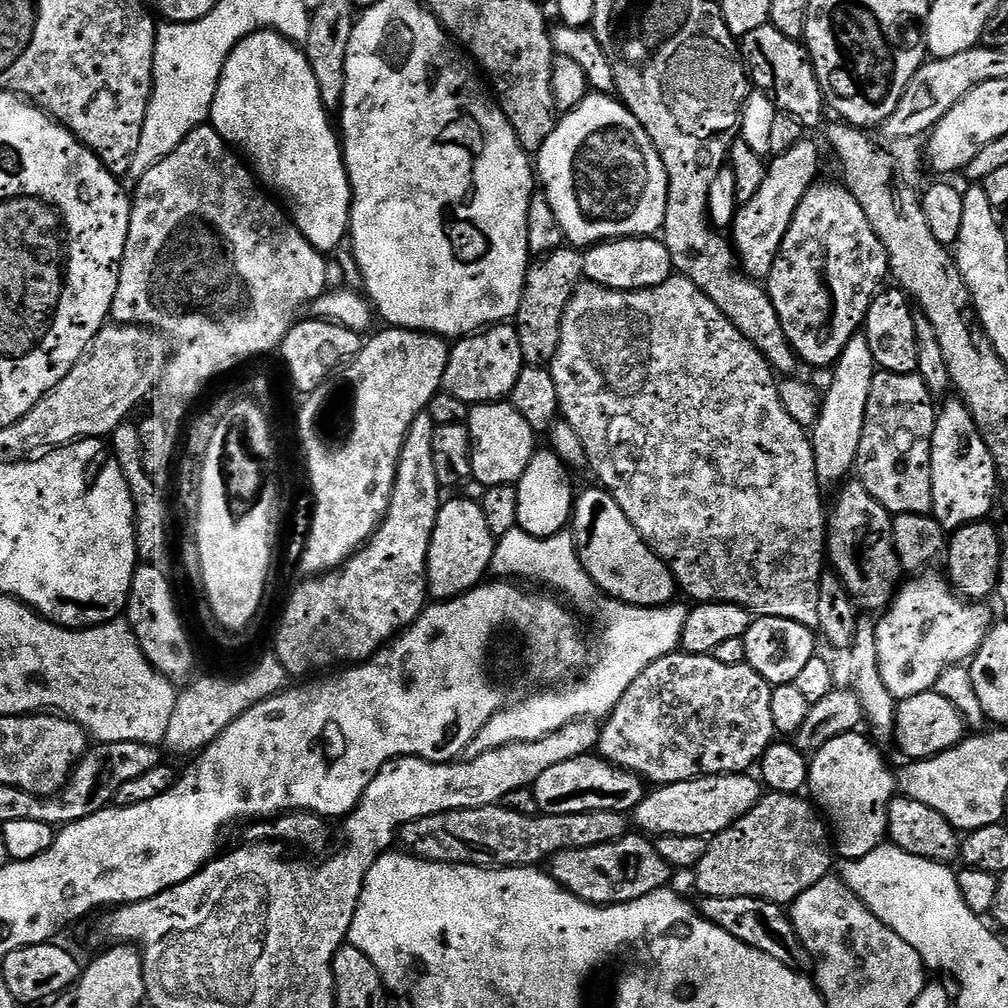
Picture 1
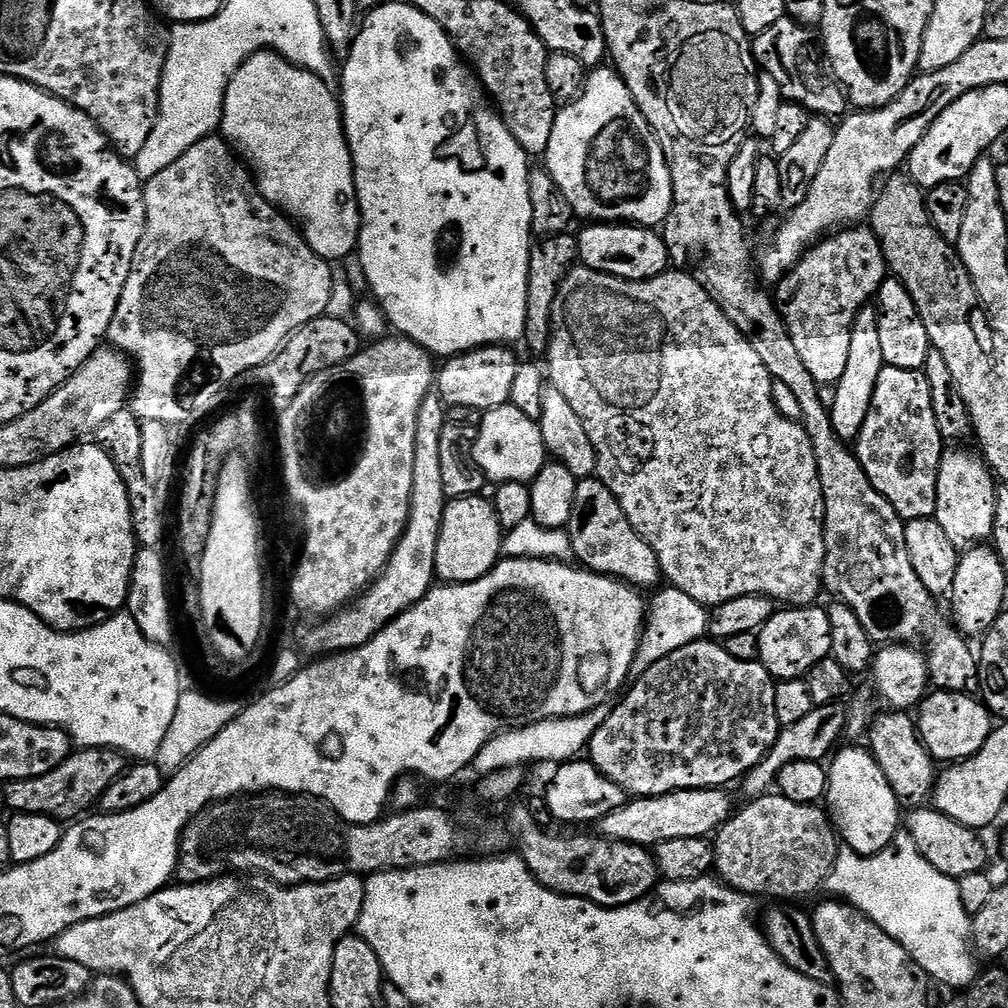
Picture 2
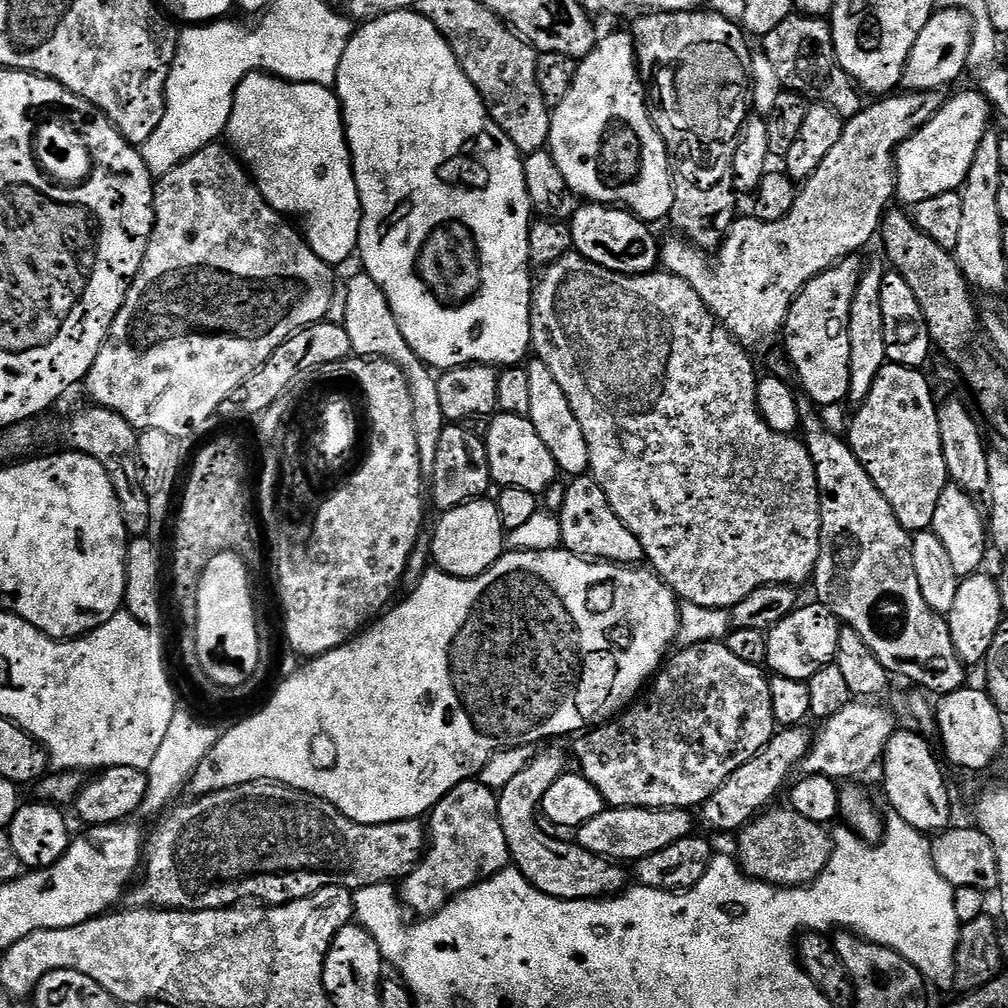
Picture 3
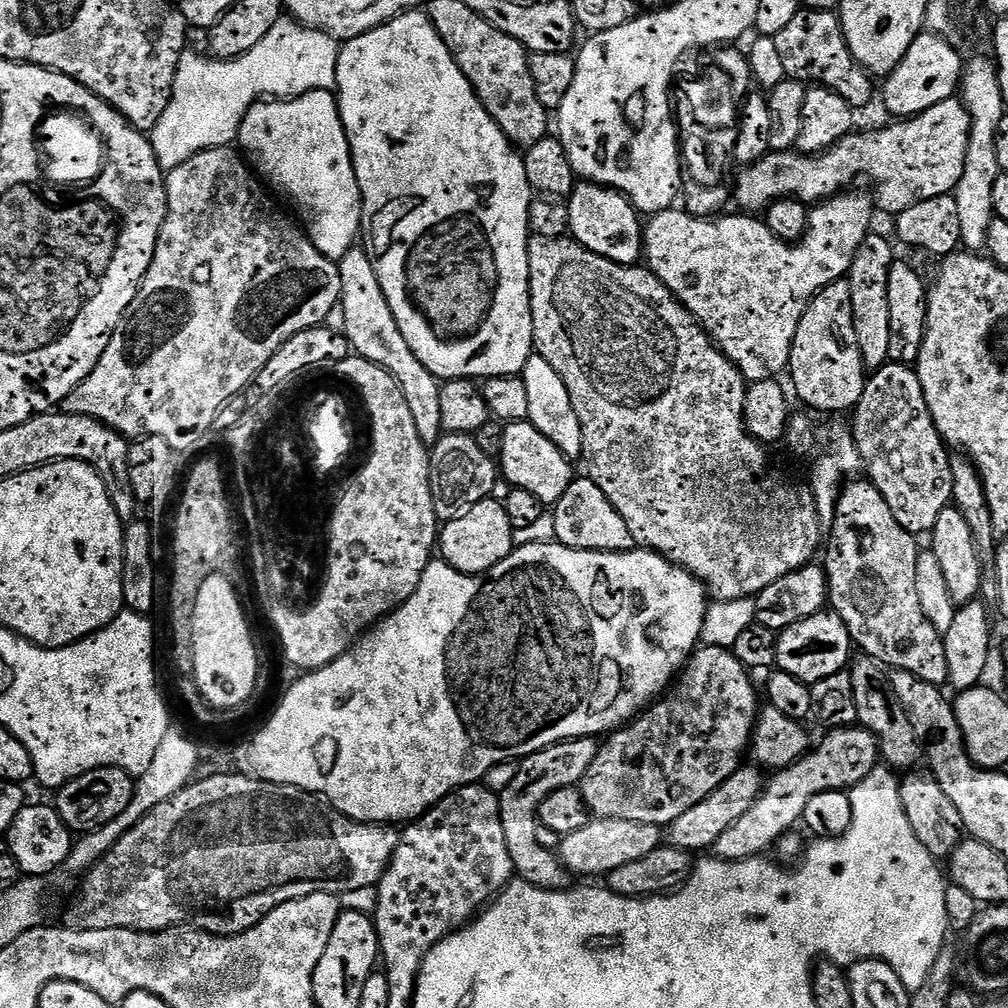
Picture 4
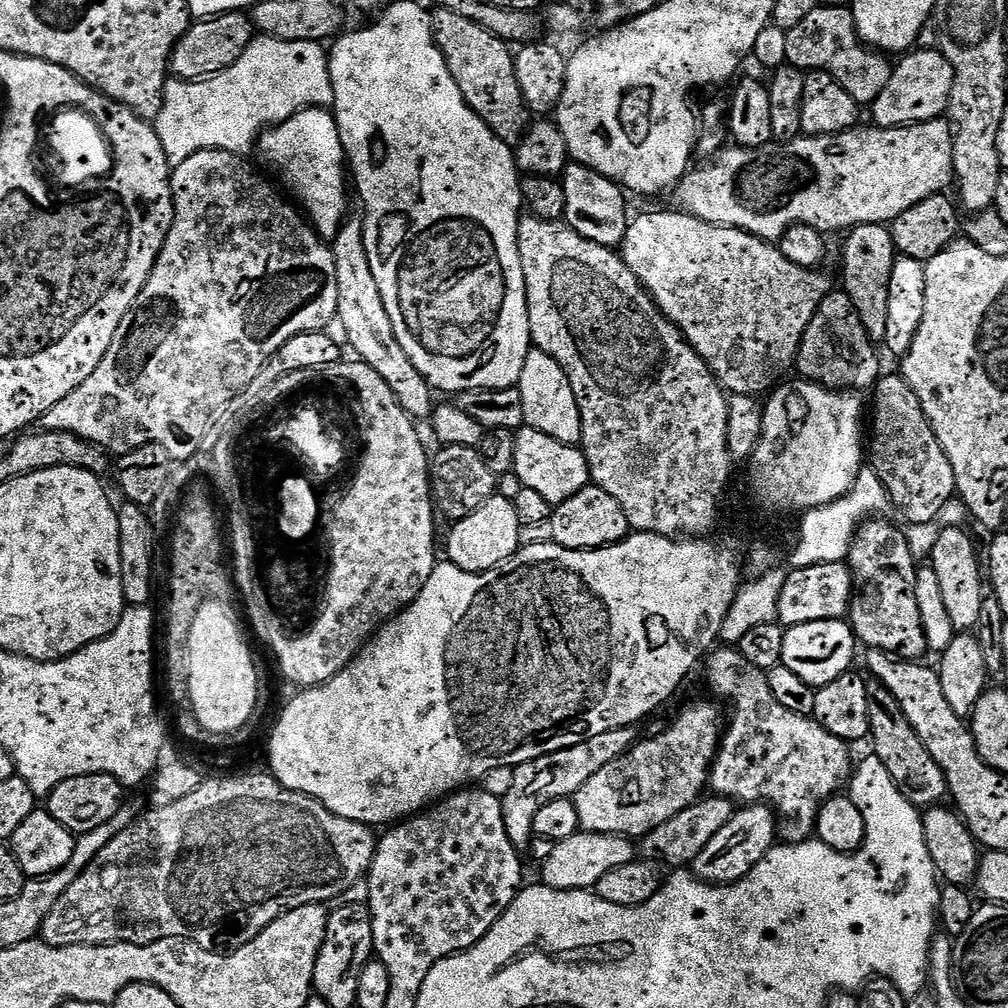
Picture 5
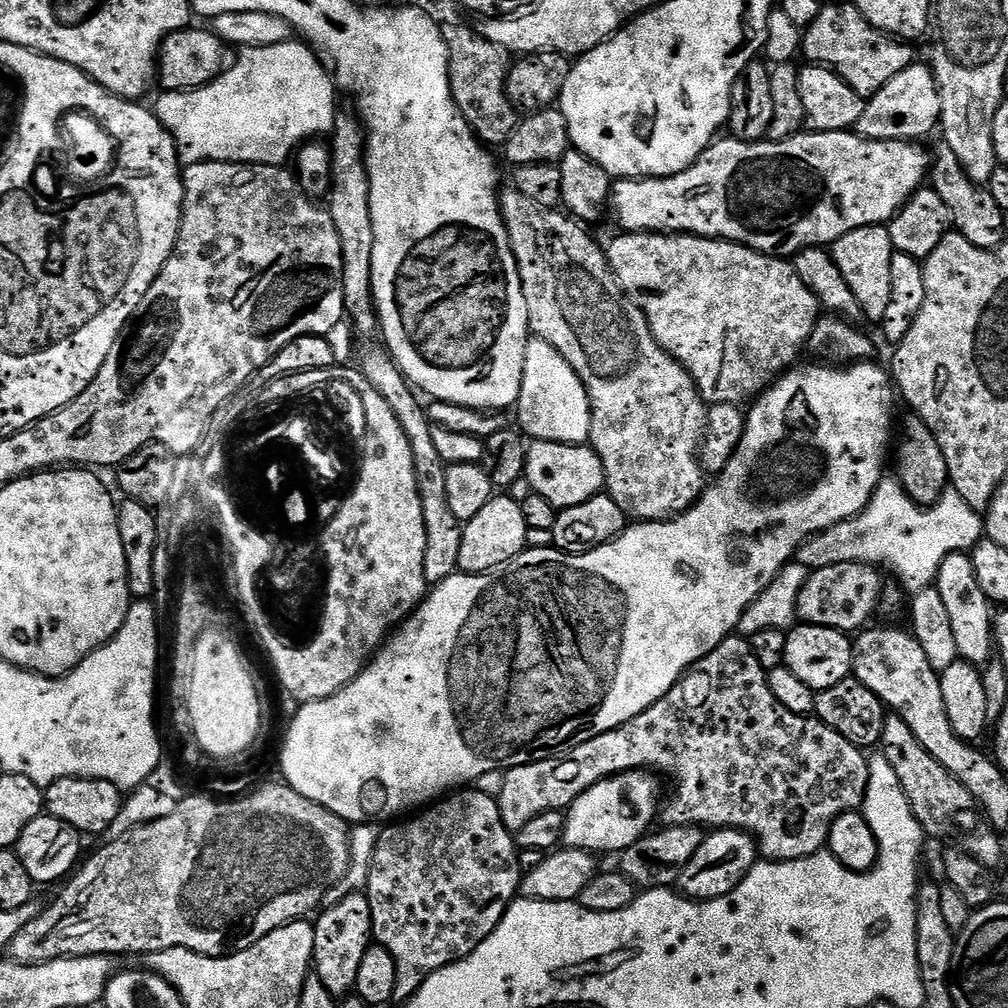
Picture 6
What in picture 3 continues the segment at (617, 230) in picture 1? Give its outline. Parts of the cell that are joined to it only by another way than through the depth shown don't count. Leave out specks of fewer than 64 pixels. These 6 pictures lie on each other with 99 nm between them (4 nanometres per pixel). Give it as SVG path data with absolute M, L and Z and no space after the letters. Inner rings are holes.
M629 35L608 36L605 40L603 37L603 39L597 43L596 47L593 48L591 54L579 61L576 69L576 77L574 78L574 86L570 86L570 94L566 94L566 98L562 98L562 102L551 109L552 125L550 126L547 147L552 153L552 163L558 166L558 170L562 174L562 178L566 178L566 182L570 186L570 190L575 192L581 201L591 202L593 204L619 206L631 212L632 215L640 217L640 219L645 222L660 220L663 216L665 219L665 217L671 213L674 202L676 201L674 168L670 163L670 153L666 146L666 142L664 141L664 133L659 132L656 129L649 104L650 100L646 95L646 84L642 79L642 73L638 67L636 49Z

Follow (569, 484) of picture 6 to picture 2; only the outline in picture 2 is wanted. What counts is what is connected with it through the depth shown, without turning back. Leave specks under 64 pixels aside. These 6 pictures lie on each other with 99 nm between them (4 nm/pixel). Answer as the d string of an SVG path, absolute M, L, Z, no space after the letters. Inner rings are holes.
M512 402L497 408L489 408L481 416L484 417L480 420L476 441L472 444L472 456L476 459L477 466L481 468L477 469L496 484L506 482L528 484L535 480L546 463L546 449L539 423L533 417L531 420L528 417L531 415L525 409L517 408Z

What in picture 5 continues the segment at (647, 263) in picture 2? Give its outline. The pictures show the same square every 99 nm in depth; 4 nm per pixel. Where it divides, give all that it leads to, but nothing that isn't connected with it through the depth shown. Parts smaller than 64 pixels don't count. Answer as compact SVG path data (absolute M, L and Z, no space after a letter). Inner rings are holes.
M575 162L569 163L565 168L562 183L566 190L564 220L568 225L578 234L582 234L582 238L590 238L607 248L615 249L623 245L630 223L628 204L624 201L625 189L601 172Z

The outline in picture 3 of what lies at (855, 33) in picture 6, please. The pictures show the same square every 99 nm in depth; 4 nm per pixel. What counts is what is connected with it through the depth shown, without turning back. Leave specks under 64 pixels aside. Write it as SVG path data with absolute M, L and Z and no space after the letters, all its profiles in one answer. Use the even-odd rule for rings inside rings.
M799 14L787 16L780 25L774 26L774 30L770 30L770 34L763 36L762 44L762 55L773 63L781 89L799 92L809 101L830 106L844 121L854 118L866 107L861 89L838 62L832 41L832 26L827 19Z

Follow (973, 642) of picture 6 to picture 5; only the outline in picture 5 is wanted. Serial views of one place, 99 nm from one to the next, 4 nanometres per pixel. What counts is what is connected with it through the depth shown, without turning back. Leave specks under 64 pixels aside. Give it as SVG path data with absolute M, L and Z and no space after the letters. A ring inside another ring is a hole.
M960 526L941 527L930 555L930 567L934 570L934 574L938 574L946 610L949 611L950 620L954 622L956 631L960 634L976 628L978 614L982 614L982 602L986 595L986 580L982 575L981 557L980 560L976 557L976 544L963 532L964 530Z

